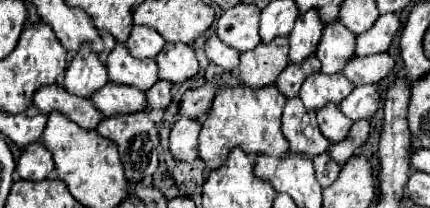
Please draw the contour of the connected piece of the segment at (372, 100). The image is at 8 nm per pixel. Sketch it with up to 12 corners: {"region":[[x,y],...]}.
{"region":[[376,85],[354,87],[340,111],[352,121],[370,119],[380,107]]}

